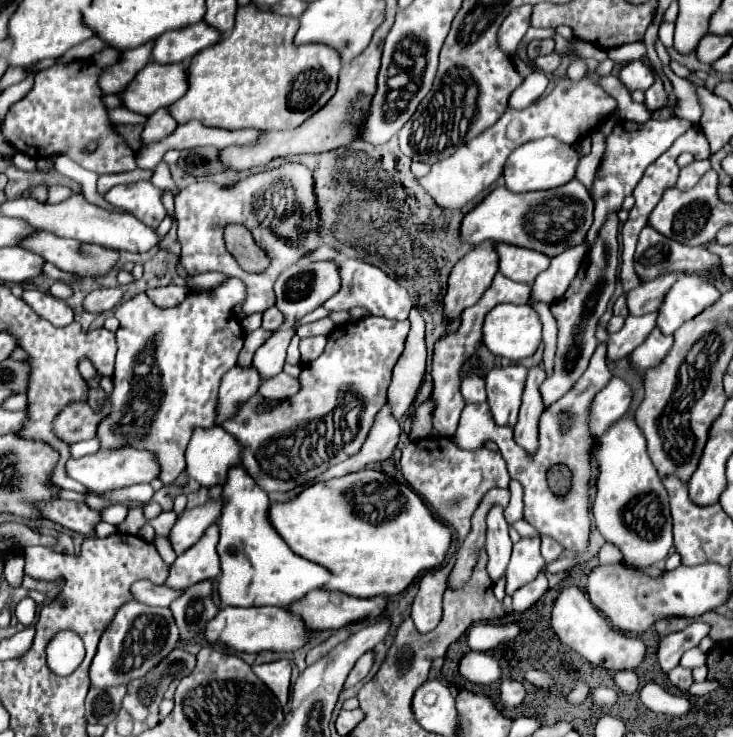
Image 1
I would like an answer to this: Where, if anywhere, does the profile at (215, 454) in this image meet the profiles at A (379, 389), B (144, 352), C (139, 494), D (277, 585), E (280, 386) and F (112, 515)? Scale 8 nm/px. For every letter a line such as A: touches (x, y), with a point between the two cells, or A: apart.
A: touches (236, 439)
B: touches (189, 441)
C: apart
D: touches (228, 470)
E: apart
F: apart

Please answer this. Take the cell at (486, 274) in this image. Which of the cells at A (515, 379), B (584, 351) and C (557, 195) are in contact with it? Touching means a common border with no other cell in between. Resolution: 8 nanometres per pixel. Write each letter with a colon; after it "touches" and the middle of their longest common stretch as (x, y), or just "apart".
A: apart
B: apart
C: touches (484, 242)

